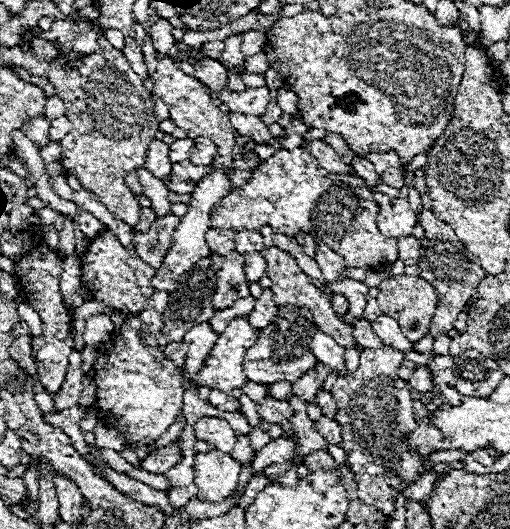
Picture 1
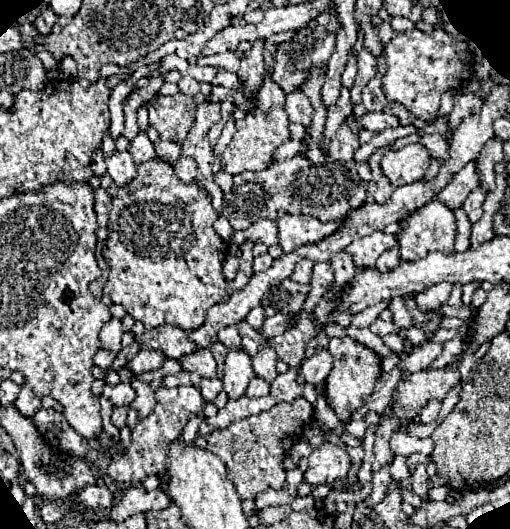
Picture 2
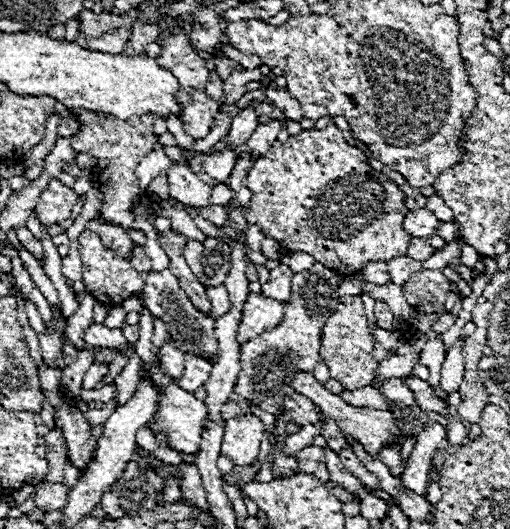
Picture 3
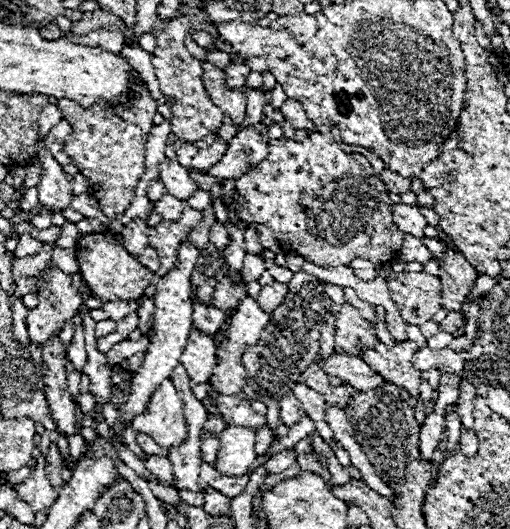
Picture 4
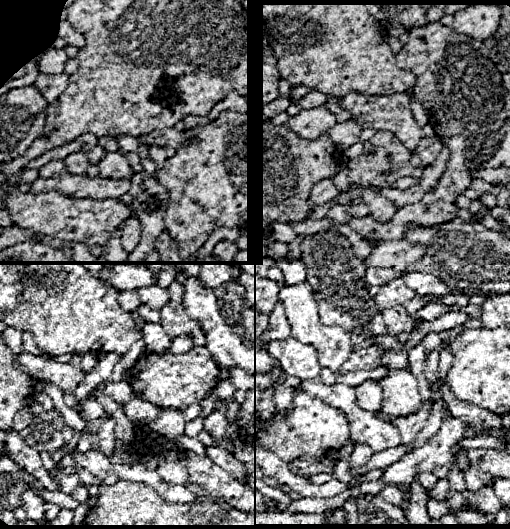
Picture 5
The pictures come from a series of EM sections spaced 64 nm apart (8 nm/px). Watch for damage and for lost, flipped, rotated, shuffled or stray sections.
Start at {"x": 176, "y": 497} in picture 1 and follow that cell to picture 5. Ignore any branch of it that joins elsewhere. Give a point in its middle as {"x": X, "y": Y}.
{"x": 411, "y": 426}

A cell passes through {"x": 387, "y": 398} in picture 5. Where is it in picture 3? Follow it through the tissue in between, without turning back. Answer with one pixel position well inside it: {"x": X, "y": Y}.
{"x": 243, "y": 437}

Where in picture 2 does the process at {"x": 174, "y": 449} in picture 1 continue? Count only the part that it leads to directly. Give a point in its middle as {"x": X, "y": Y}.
{"x": 473, "y": 206}

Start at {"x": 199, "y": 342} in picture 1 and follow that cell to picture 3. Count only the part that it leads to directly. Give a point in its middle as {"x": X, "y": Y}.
{"x": 197, "y": 369}

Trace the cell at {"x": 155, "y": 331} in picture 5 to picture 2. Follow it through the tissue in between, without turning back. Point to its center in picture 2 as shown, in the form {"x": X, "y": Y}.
{"x": 315, "y": 370}

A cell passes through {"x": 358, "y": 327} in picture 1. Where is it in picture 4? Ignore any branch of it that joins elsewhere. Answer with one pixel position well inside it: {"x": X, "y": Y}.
{"x": 381, "y": 331}

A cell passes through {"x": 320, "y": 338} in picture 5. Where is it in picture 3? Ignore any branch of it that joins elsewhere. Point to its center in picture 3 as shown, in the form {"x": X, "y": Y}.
{"x": 260, "y": 314}

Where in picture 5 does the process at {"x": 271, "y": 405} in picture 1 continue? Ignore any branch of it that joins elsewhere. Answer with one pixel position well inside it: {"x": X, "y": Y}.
{"x": 398, "y": 321}

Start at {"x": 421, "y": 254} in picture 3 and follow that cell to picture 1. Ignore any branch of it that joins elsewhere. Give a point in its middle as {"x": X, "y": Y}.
{"x": 410, "y": 249}

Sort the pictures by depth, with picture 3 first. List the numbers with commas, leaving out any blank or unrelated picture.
3, 2, 4, 5, 1

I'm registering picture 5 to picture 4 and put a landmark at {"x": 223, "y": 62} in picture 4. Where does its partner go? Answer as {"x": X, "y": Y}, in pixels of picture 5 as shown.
{"x": 64, "y": 168}

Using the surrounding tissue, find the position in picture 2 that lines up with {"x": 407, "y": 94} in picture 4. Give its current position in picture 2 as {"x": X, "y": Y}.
{"x": 27, "y": 253}

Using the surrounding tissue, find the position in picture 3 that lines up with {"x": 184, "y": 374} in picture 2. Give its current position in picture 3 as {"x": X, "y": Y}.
{"x": 214, "y": 141}

